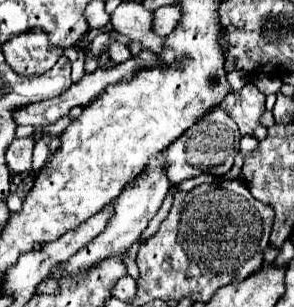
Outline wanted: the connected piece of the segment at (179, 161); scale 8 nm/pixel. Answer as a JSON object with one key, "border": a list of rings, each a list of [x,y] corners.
{"border":[[[220,107],[208,111],[204,117],[200,117],[180,139],[176,139],[168,151],[166,151],[166,171],[168,179],[172,183],[186,181],[190,177],[212,173],[212,175],[226,175],[230,173],[234,165],[234,157],[238,153],[238,127],[232,121],[232,117],[226,111],[220,111]]]}

